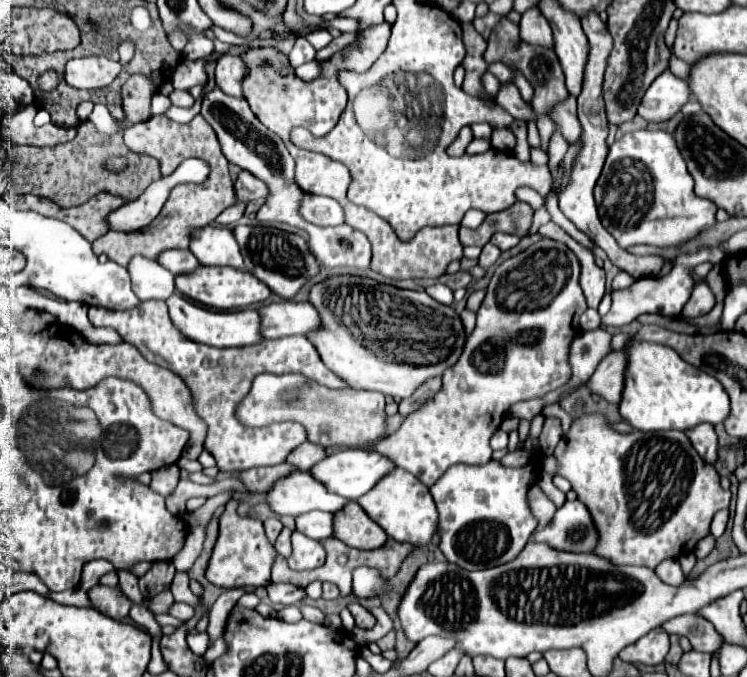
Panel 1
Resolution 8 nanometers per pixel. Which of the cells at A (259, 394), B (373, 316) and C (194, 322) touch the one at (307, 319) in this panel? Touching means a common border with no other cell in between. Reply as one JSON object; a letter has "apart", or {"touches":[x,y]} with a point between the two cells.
{"A":"apart","B":{"touches":[320,317]},"C":{"touches":[262,324]}}

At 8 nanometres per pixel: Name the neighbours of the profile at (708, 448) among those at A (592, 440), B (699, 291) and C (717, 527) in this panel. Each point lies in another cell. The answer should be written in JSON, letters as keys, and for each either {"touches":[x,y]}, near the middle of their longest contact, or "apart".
{"A":{"touches":[697,451]},"B":"apart","C":"apart"}

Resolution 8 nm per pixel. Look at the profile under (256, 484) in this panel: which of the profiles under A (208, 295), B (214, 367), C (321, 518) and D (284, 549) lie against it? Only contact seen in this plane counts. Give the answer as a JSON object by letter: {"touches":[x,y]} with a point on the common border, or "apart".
{"A":"apart","B":{"touches":[260,466]},"C":"apart","D":"apart"}

